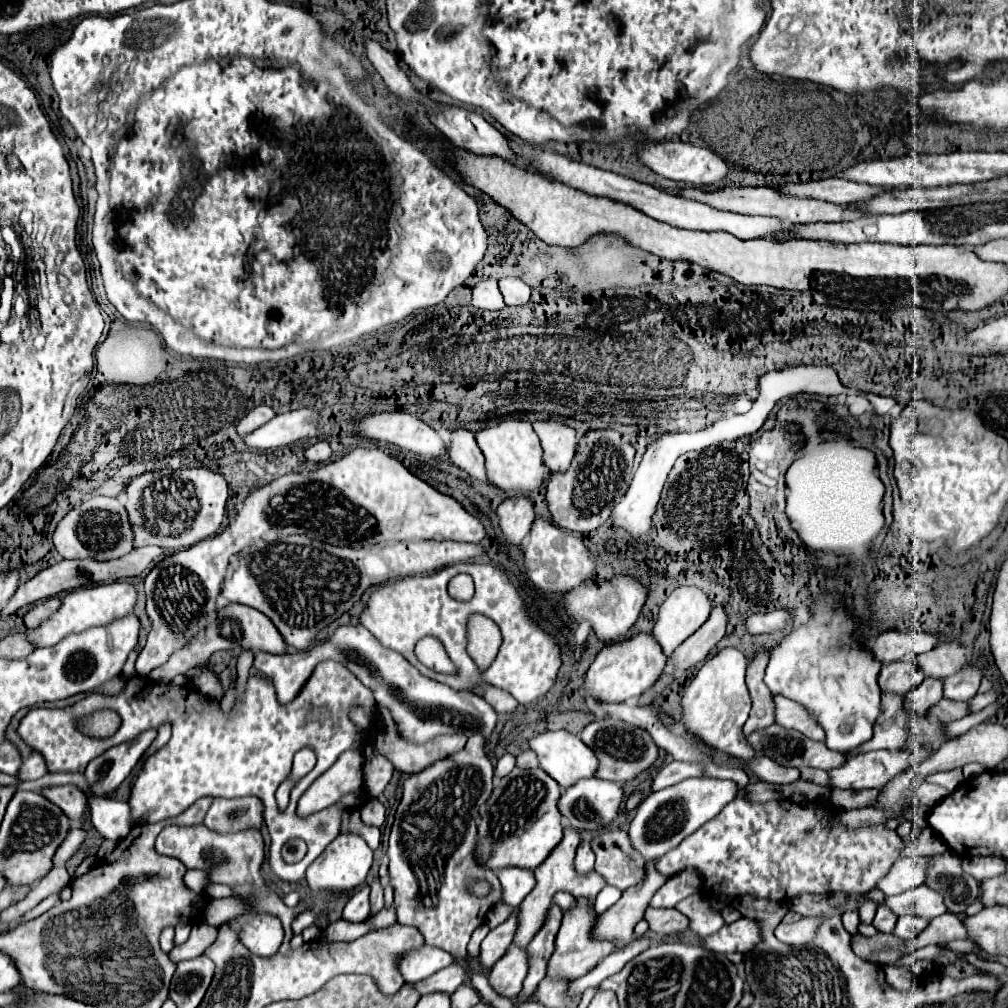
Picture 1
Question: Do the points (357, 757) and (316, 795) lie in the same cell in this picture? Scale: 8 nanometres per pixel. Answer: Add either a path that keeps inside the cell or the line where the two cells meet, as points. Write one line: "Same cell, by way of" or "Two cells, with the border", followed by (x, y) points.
Same cell, by way of (339, 767)

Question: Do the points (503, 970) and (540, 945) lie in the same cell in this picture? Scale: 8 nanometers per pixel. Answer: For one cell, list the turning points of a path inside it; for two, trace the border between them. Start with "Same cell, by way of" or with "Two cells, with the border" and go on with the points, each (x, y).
Two cells, with the border (518, 996), (522, 992), (525, 978), (528, 976), (528, 947)

